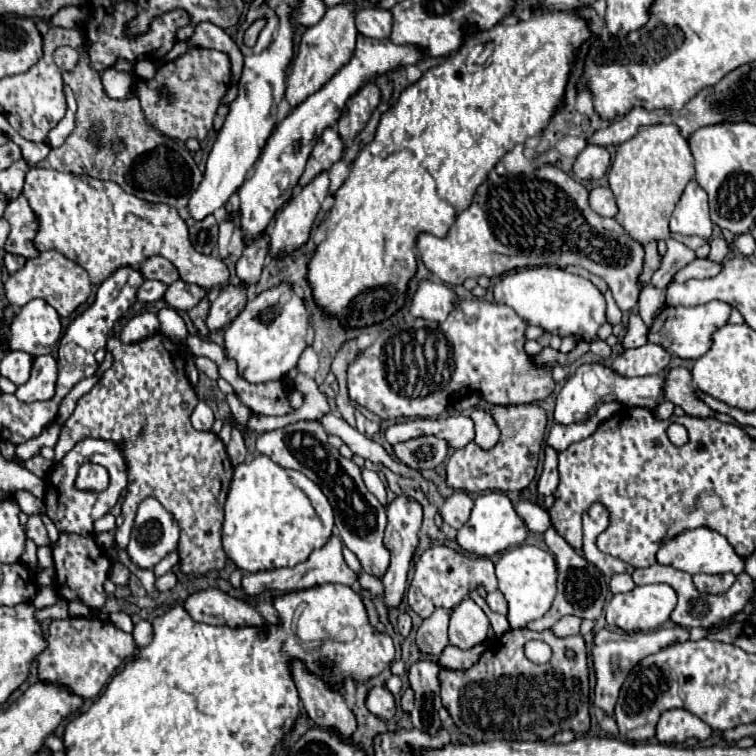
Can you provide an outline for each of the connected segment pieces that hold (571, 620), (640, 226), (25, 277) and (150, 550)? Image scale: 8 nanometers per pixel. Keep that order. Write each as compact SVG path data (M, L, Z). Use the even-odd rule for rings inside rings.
M563 616L551 630L553 630L555 636L565 638L565 636L579 634L579 626L581 626L581 618L575 618L575 616Z
M655 124L641 128L637 136L617 146L615 160L607 174L609 188L619 208L615 220L631 238L635 238L643 246L647 246L647 242L651 240L667 240L671 234L671 212L693 176L693 156L687 140L679 134L677 126Z
M47 250L47 252L41 252L37 258L27 260L23 270L9 276L9 280L5 282L5 294L13 306L25 306L29 300L41 298L47 304L51 304L59 316L67 318L83 302L87 302L91 294L91 282L89 282L87 272L79 264L67 260L63 254L55 250Z
M149 496L139 504L131 538L127 544L127 556L137 568L153 568L169 552L177 550L179 526L175 518Z

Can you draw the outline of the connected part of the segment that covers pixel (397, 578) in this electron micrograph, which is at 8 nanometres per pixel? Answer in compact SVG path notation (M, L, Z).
M395 496L389 502L389 506L387 506L387 530L385 530L385 536L383 536L383 544L387 546L387 550L391 554L387 574L383 576L387 608L395 608L395 606L401 604L401 598L403 598L403 592L405 592L405 586L407 586L407 572L409 572L411 560L415 556L415 550L419 546L421 522L423 522L423 508L419 506L419 502L415 502L415 498Z

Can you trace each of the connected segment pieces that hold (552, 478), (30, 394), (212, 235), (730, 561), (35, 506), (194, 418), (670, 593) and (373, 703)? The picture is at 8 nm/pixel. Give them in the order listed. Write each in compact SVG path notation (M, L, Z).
M547 446L545 448L545 462L543 462L543 472L539 478L539 492L543 496L551 496L557 490L559 484L559 472L557 472L557 450Z
M51 354L39 356L33 362L31 378L17 388L15 396L21 402L37 402L37 400L49 400L53 398L57 382L57 360Z
M209 214L207 218L195 222L189 226L189 238L195 250L201 254L211 254L211 250L217 246L217 222Z
M711 528L683 530L675 538L663 542L661 548L659 548L659 554L657 554L657 562L665 564L665 566L673 566L673 568L689 572L689 574L697 574L697 572L703 572L703 574L727 574L727 572L733 572L737 576L745 568L745 560L739 558L735 554L735 550L729 546L729 542L719 532L715 532Z
M24 490L15 493L15 500L19 504L21 511L28 516L40 513L44 504L42 500L35 498L32 494Z
M199 402L197 408L191 414L191 424L199 432L211 430L211 426L213 426L213 410L205 402Z
M647 584L647 586L637 586L631 592L625 594L615 594L607 606L605 606L605 616L607 624L611 628L619 628L623 632L633 632L633 630L655 630L663 626L677 602L677 594L671 586L667 584Z
M375 686L369 696L367 696L367 708L369 712L373 712L375 716L379 716L381 720L389 720L395 716L397 706L395 706L395 698L393 694L385 688L385 686Z

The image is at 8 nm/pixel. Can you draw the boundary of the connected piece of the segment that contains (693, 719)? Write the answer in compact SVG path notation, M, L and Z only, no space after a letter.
M679 708L679 710L667 710L661 714L657 722L655 738L663 744L681 744L687 738L707 740L711 732L713 730L701 718Z

